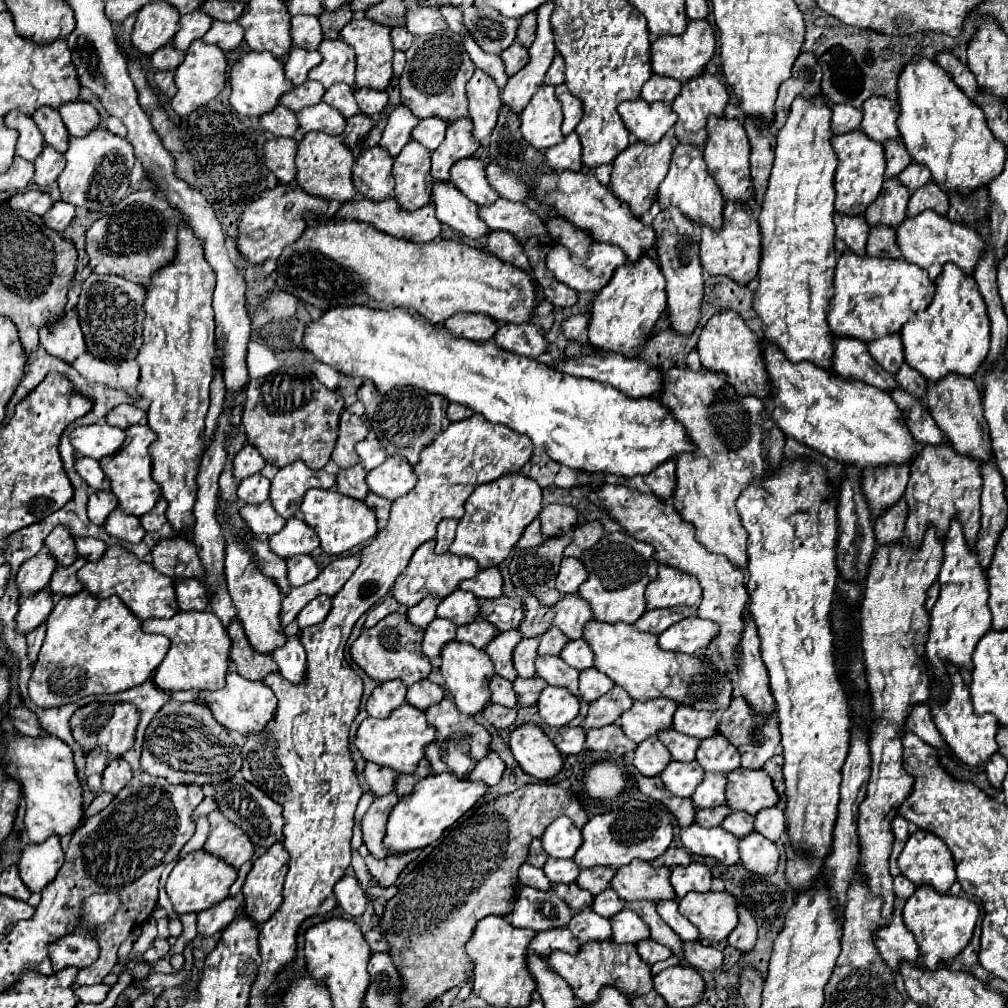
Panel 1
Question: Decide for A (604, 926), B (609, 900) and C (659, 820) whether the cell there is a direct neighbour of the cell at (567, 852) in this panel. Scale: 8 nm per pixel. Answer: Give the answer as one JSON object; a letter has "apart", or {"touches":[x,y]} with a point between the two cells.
{"A":"apart","B":"apart","C":{"touches":[580,845]}}

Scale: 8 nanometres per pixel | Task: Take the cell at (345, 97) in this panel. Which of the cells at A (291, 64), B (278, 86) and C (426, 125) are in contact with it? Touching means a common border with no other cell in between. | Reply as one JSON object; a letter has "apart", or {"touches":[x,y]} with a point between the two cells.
{"A":"apart","B":"apart","C":"apart"}

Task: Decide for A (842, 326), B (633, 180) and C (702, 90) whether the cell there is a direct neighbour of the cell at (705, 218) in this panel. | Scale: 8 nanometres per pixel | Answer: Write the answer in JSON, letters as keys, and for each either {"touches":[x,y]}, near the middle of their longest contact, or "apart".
{"A":"apart","B":{"touches":[666,174]},"C":{"touches":[690,144]}}

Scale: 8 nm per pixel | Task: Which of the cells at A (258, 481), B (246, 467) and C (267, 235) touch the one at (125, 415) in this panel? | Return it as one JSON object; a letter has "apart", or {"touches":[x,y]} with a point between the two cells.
{"A":"apart","B":"apart","C":"apart"}

